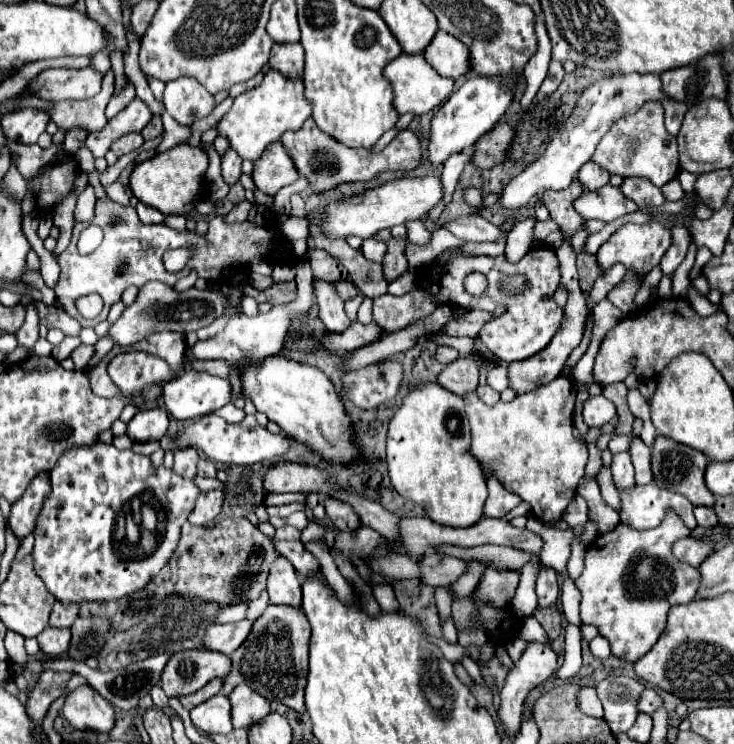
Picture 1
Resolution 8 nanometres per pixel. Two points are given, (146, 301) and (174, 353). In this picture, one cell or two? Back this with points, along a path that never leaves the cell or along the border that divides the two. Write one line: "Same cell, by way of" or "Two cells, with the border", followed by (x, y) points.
Two cells, with the border (128, 350), (129, 346), (134, 346), (136, 343), (146, 340), (149, 336), (152, 336), (153, 334), (169, 332), (178, 332), (185, 334)

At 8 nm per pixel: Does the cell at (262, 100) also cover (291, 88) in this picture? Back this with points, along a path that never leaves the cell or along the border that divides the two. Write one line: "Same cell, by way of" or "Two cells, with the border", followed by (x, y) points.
Same cell, by way of (277, 96)

